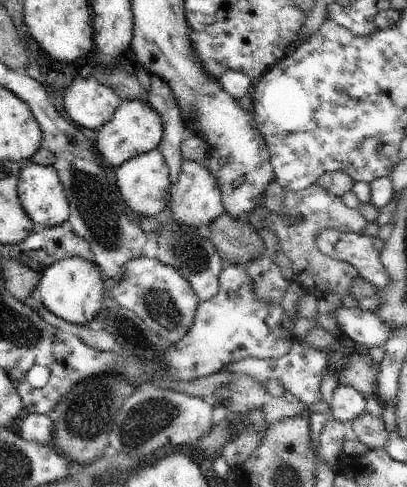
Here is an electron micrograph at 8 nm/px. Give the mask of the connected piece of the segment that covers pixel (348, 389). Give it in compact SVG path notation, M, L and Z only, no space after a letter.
M338 385L331 397L331 413L333 418L341 423L349 423L361 414L365 414L367 399L351 385Z

